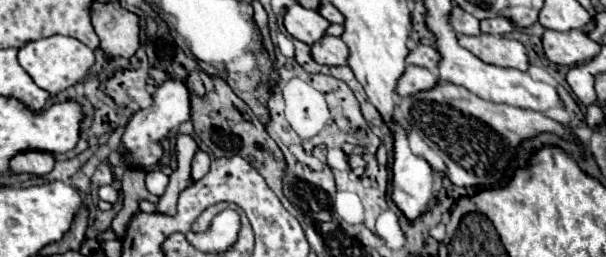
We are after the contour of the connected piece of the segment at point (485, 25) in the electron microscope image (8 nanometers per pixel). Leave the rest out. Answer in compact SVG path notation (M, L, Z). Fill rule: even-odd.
M490 18L490 20L480 20L480 30L484 34L508 34L510 30L514 30L512 22L508 22L508 18Z

